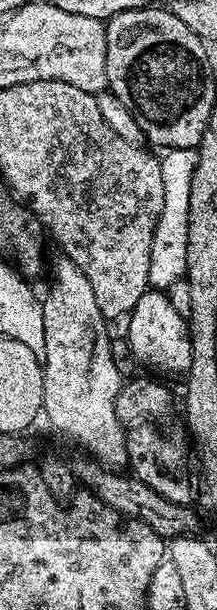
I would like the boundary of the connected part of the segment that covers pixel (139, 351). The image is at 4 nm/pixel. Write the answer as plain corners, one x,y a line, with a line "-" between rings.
150,289
138,297
131,315
127,316
128,332
126,338
141,368
153,367
168,375
183,376
190,369
190,337
185,316
174,309
167,294
160,289

